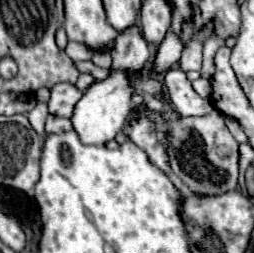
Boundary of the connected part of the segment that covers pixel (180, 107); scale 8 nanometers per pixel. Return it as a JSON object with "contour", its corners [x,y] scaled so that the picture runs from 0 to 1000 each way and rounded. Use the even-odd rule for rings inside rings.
{"contour":[[[665,273],[650,289],[650,336],[665,360],[665,391],[673,391],[673,407],[705,455],[720,455],[720,462],[815,455],[839,431],[815,391],[791,391],[760,360],[752,320],[728,304],[728,281]]]}

